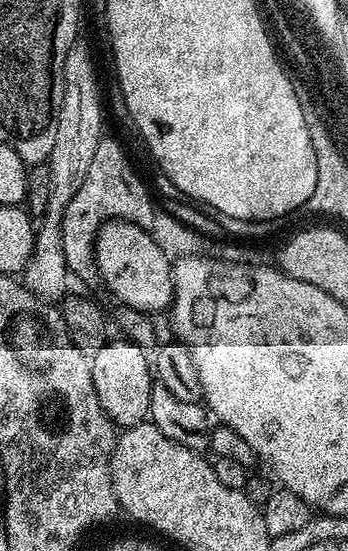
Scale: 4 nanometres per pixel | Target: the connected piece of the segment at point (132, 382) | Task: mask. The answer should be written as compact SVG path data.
M125 338L111 339L95 352L90 360L92 378L89 387L96 390L96 398L100 398L100 406L104 414L119 429L131 428L143 423L150 414L150 399L156 380L152 375L152 360L147 349L136 346Z

